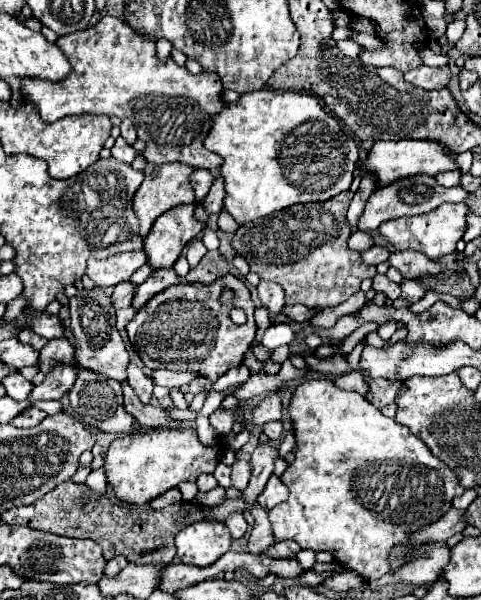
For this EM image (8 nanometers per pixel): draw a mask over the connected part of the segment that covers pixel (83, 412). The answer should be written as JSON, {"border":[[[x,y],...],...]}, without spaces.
{"border":[[[79,372],[79,378],[75,382],[75,386],[71,388],[69,392],[69,400],[71,400],[71,406],[75,410],[75,414],[79,416],[79,420],[83,424],[87,424],[89,428],[97,428],[97,430],[103,430],[103,432],[111,432],[111,434],[133,434],[137,430],[141,430],[135,422],[135,418],[125,412],[123,408],[123,394],[121,394],[121,384],[111,380],[111,378],[105,378],[105,376],[99,376],[95,372]]]}

